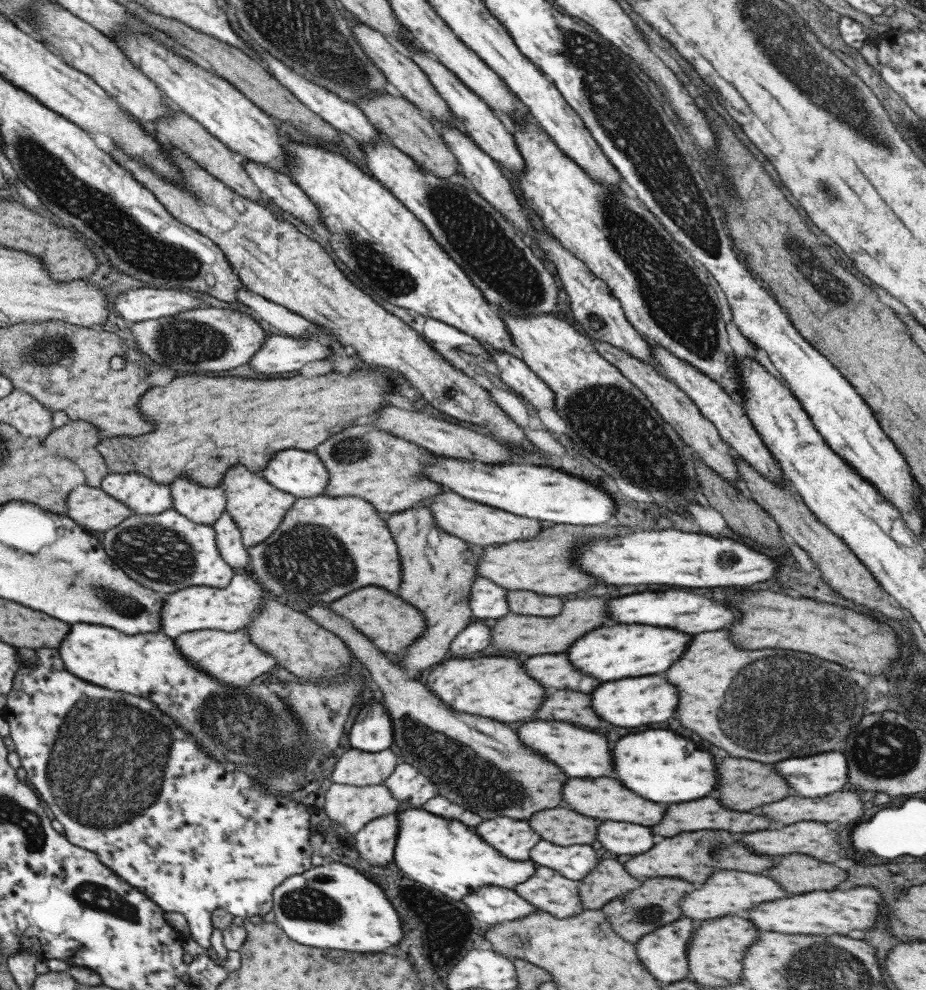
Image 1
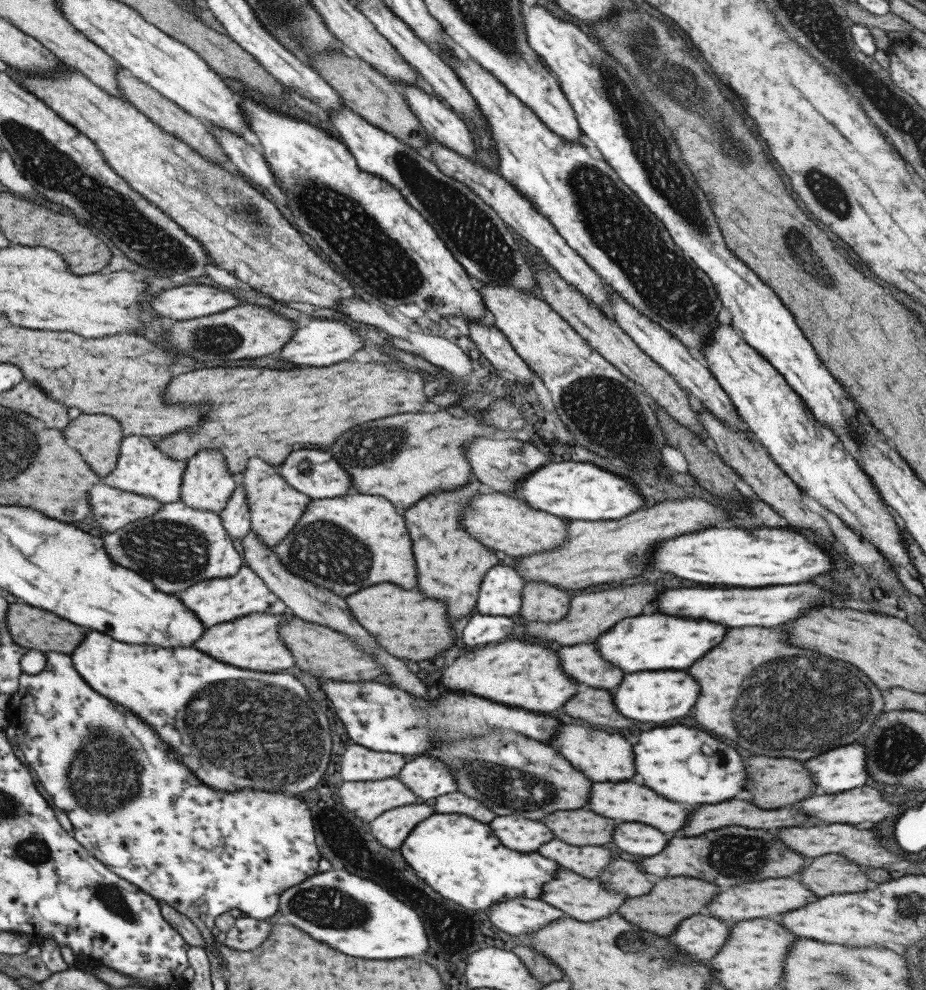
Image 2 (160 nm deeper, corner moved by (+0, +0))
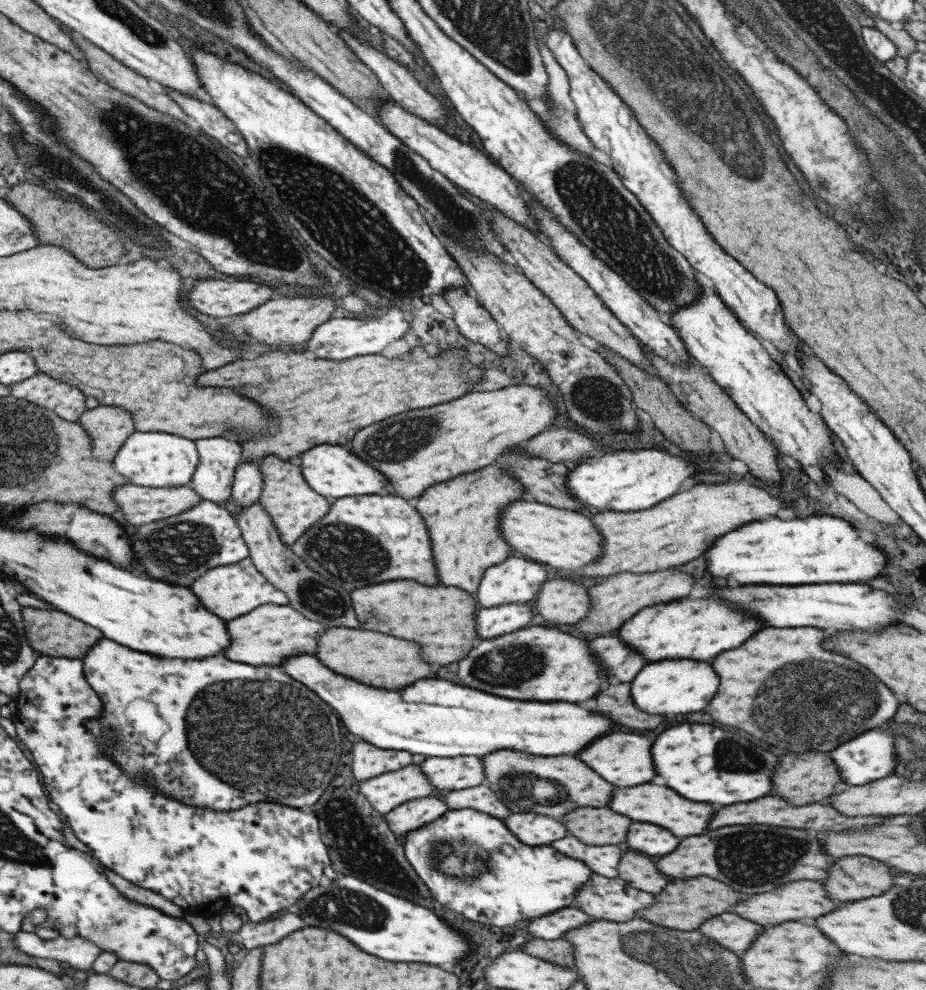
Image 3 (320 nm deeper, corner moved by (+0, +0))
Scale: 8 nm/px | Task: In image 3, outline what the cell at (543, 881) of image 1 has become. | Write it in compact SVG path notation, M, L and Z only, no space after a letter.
M592 873L591 880L580 886L570 904L591 916L593 920L625 923L635 918L638 910L644 910L656 901L656 896L627 886L621 878L603 878Z

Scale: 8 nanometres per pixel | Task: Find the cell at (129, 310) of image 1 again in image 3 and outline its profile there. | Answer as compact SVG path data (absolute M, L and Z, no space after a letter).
M203 280L189 292L189 308L215 318L228 319L261 306L273 296L273 288L249 280Z

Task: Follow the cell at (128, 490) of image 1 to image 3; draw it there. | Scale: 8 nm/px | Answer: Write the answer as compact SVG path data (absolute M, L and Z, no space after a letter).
M133 432L116 452L112 463L115 464L115 472L119 472L132 485L147 488L169 488L189 484L198 463L198 454L192 440L163 432Z

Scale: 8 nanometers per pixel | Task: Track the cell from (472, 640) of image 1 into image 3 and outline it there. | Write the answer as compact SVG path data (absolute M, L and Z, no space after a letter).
M507 603L491 608L478 607L475 615L475 632L479 638L503 636L525 627L534 615L531 603Z

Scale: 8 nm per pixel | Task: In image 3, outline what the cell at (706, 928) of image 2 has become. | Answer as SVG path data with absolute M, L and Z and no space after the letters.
M731 912L711 917L697 928L704 937L738 954L745 952L763 929L759 924L743 920Z

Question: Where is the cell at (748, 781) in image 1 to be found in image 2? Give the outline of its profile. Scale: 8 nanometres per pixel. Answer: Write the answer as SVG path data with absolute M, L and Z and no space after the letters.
M754 755L747 758L747 792L751 792L751 800L759 808L781 808L792 806L798 800L816 794L815 781L805 770L803 762L792 758L771 758L765 755Z

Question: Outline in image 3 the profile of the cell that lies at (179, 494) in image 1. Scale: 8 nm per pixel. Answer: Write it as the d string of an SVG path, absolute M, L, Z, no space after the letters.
M212 437L194 440L198 463L188 484L203 500L220 504L231 494L234 468L242 446L233 438Z

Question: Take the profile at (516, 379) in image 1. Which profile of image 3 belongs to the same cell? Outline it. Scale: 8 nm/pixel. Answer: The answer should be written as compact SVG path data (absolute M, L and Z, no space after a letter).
M453 287L451 290L447 290L443 294L443 299L447 302L447 305L453 310L452 320L456 324L456 330L467 340L471 342L477 342L481 346L484 346L488 350L492 351L492 355L508 355L507 354L507 342L506 338L501 333L501 328L491 318L491 315L487 310L483 309L473 298L467 296L465 290L461 290L461 287Z

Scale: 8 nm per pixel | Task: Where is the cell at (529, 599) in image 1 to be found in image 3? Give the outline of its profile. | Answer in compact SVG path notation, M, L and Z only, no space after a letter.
M568 579L543 581L531 602L534 614L540 614L547 625L575 624L590 610L588 588Z

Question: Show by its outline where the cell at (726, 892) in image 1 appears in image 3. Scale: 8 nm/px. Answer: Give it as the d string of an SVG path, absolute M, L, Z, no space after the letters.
M789 882L789 884L774 888L771 892L744 896L733 910L730 908L729 912L737 912L739 916L743 916L743 920L759 924L760 927L797 921L801 920L801 918L815 920L817 917L823 916L823 914L833 912L838 907L839 902L833 901L827 896L828 892L819 882Z

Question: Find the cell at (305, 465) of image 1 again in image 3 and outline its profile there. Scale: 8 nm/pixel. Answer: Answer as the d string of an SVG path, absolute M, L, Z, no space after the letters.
M318 444L296 457L300 464L303 478L316 493L326 499L338 499L344 496L385 495L392 492L387 477L370 464L367 464L354 452L340 445Z

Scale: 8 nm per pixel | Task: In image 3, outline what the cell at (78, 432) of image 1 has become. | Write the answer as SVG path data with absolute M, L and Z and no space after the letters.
M95 406L83 412L79 424L91 436L92 455L106 463L112 462L121 445L135 432L131 414L115 406Z

